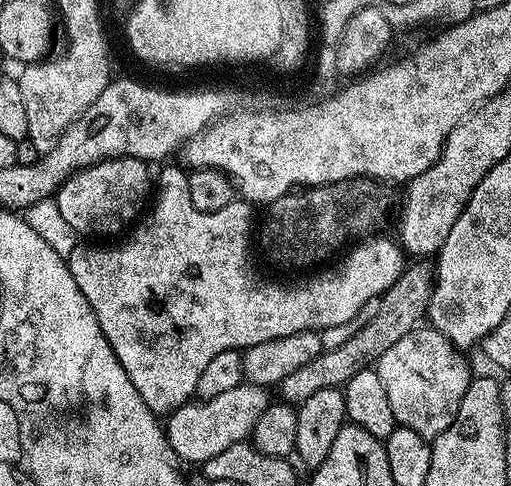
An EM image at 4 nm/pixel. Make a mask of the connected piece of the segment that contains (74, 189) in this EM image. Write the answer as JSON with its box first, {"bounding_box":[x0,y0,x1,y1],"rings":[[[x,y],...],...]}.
{"bounding_box":[56,156,152,238],"rings":[[[120,156],[118,159],[104,160],[97,164],[92,164],[90,167],[84,168],[82,171],[76,172],[75,175],[68,179],[59,189],[56,195],[56,199],[59,202],[59,210],[65,216],[66,222],[69,223],[70,228],[74,229],[77,235],[86,238],[92,238],[88,236],[110,236],[118,233],[122,229],[122,231],[125,231],[143,213],[142,206],[145,204],[147,196],[149,199],[149,196],[151,195],[152,185],[150,186],[150,172],[148,168],[149,165],[145,161],[134,159],[132,156]]]}

